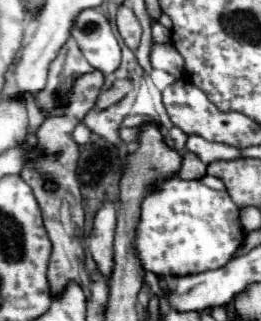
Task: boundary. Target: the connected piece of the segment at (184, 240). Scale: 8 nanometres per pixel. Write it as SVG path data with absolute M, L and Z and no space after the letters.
M175 174L147 188L133 248L145 270L157 276L185 276L223 268L235 256L243 238L239 208L227 192L217 192L201 180L183 180Z

